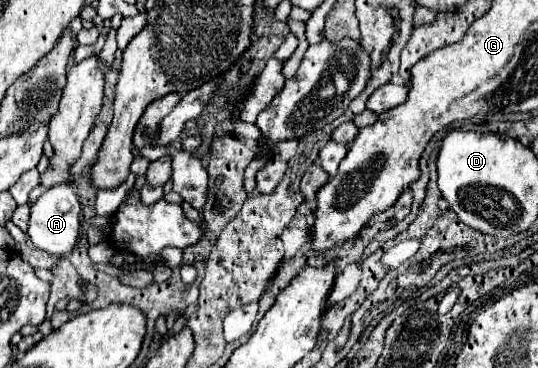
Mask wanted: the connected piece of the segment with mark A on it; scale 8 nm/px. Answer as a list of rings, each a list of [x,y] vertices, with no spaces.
[[[71,183],[67,185],[55,185],[47,189],[33,205],[31,205],[31,219],[29,219],[29,237],[35,243],[35,247],[53,253],[53,255],[67,255],[73,251],[77,235],[79,235],[79,213],[81,203],[75,195],[75,189]]]

